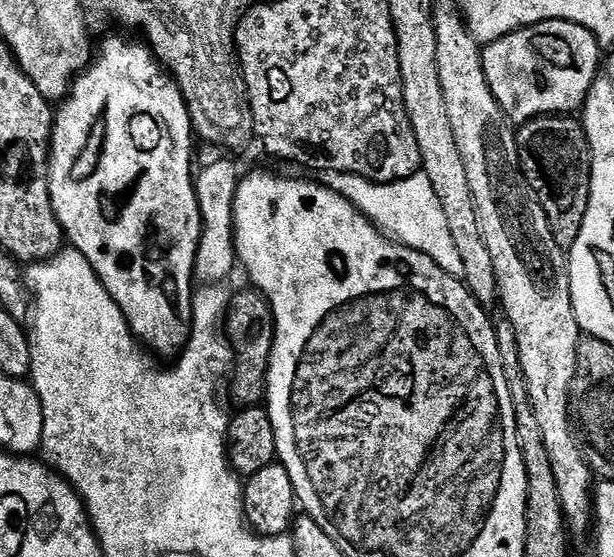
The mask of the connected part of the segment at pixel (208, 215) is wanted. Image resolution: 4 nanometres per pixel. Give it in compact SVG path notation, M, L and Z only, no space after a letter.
M224 158L212 166L202 168L195 177L197 204L200 206L203 234L198 244L195 277L205 283L223 283L237 265L234 249L234 204L240 171Z

